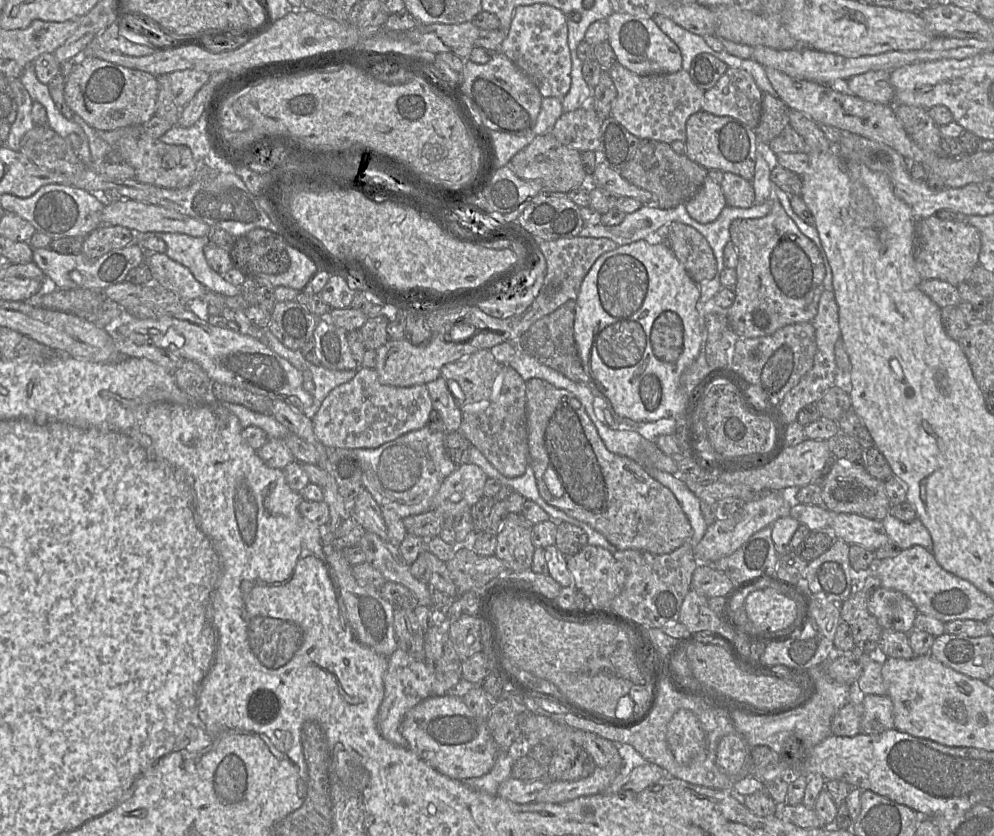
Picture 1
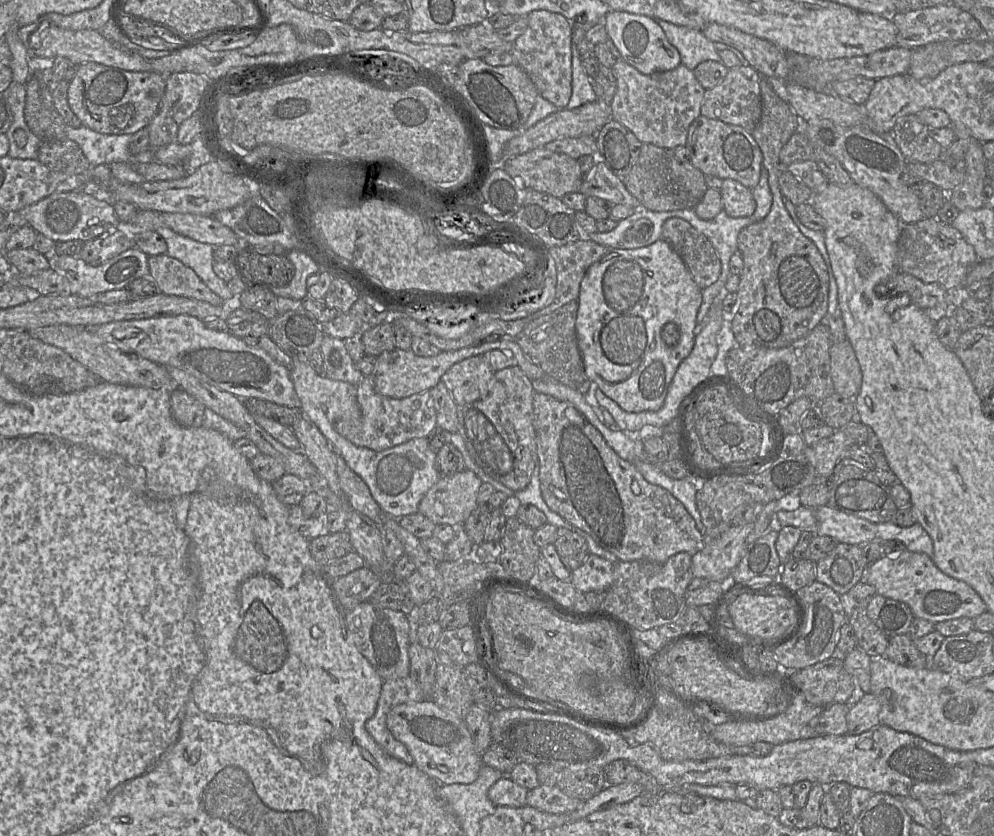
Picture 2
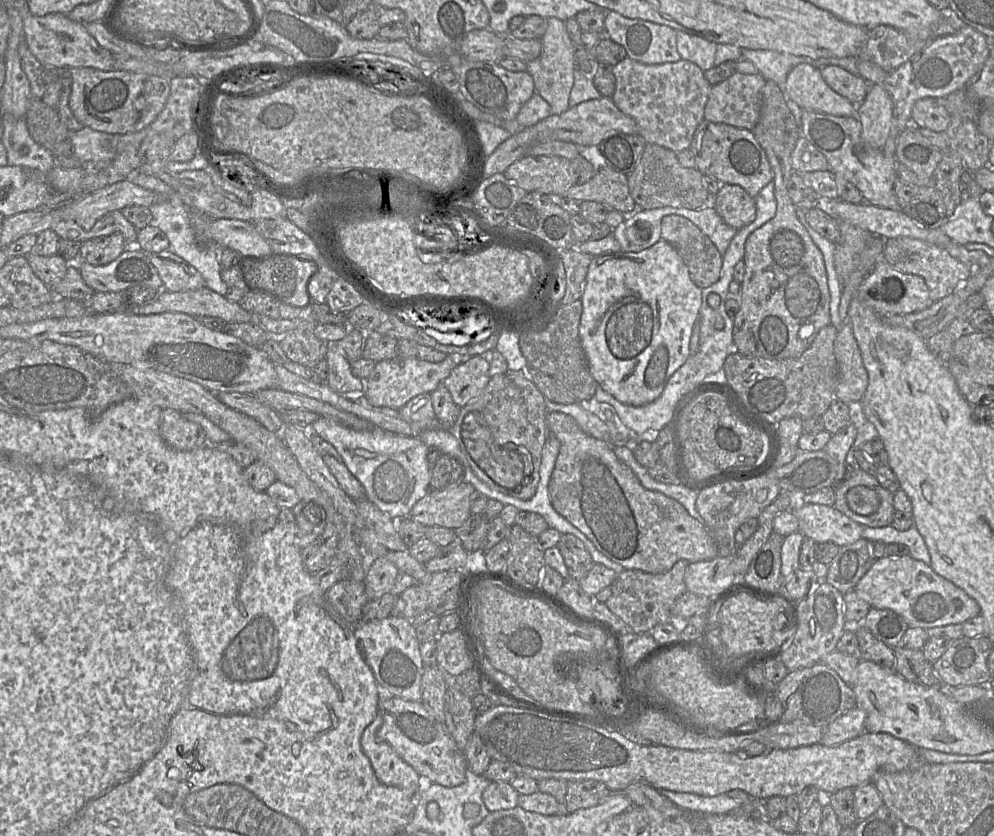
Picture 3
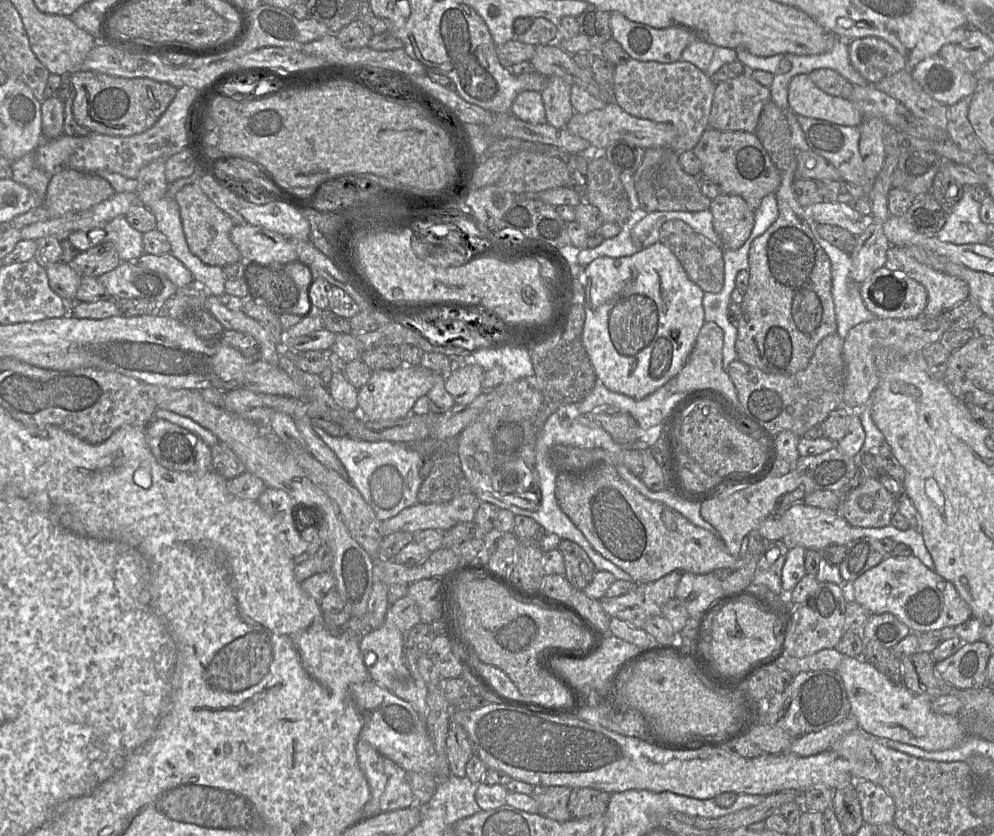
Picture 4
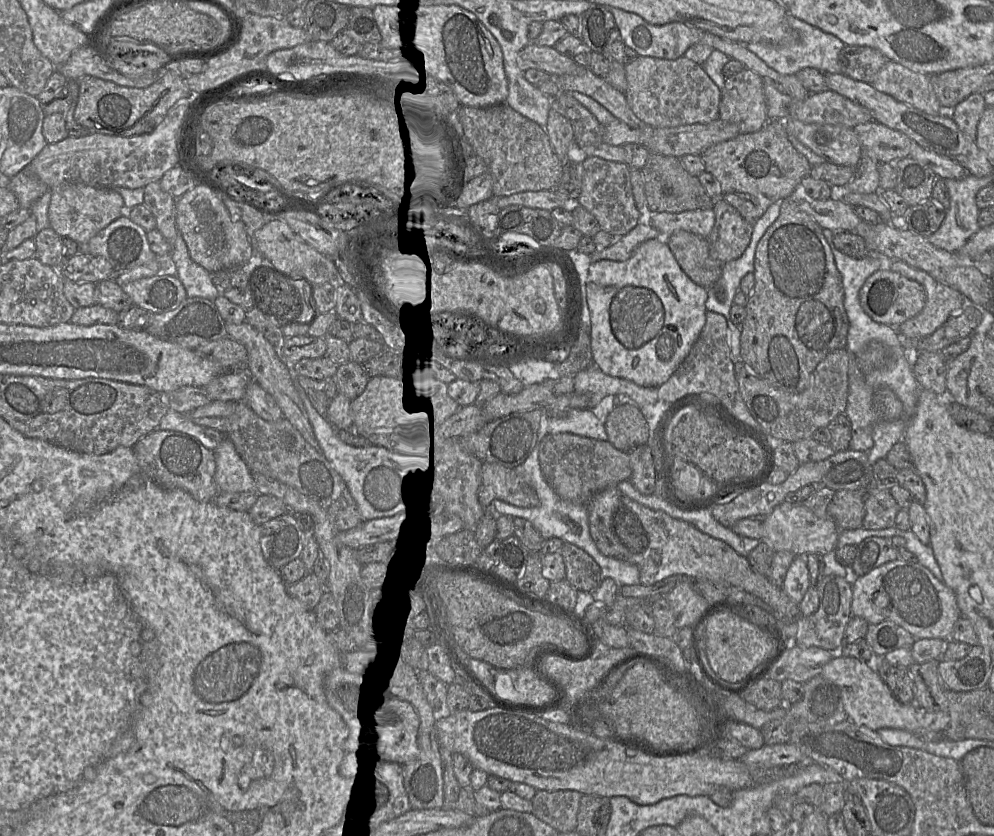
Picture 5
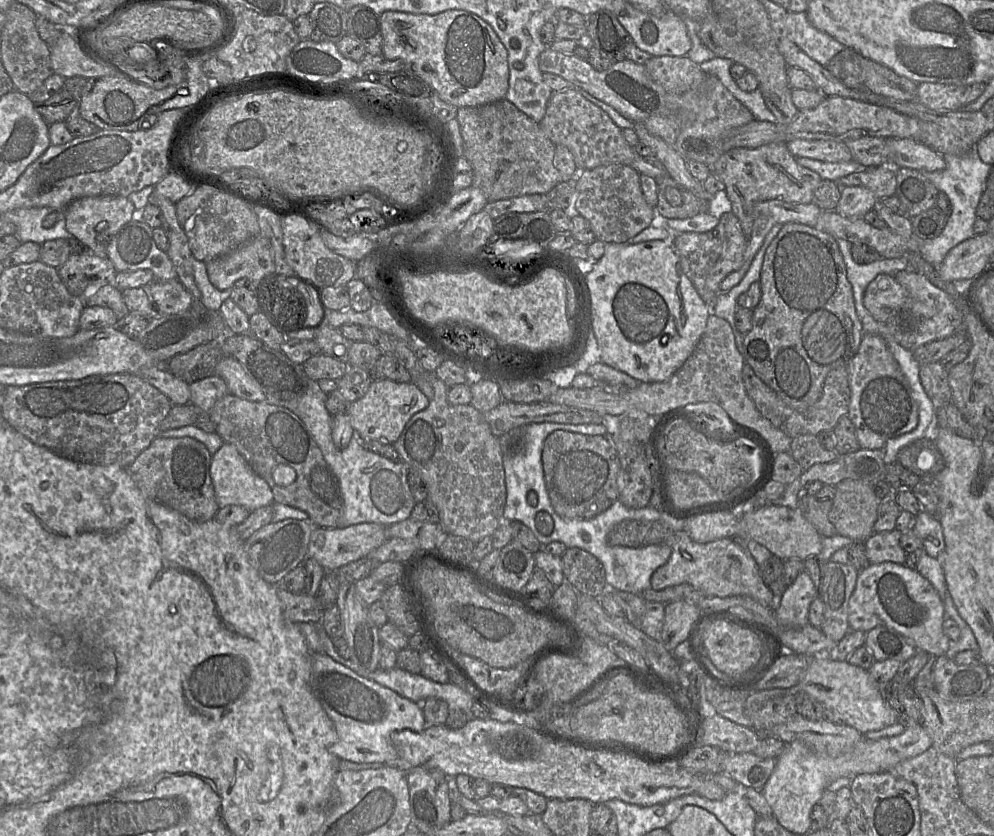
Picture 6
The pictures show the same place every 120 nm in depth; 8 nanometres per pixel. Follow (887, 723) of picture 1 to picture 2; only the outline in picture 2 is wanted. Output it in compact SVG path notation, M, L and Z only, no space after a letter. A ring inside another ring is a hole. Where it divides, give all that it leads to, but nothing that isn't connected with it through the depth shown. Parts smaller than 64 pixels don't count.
M865 693L858 703L850 706L846 715L847 734L858 735L878 725L881 703L872 693Z

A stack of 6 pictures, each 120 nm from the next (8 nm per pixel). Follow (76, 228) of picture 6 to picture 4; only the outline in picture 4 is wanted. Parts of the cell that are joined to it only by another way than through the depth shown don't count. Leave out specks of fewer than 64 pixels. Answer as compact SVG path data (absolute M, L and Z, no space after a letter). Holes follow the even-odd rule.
M65 167L51 177L43 206L50 218L60 217L88 210L114 193L112 186L99 175Z

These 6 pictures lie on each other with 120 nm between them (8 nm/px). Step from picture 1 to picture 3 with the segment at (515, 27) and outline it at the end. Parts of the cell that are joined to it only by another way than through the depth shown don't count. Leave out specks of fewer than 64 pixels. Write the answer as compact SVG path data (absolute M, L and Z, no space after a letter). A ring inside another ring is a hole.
M554 17L547 19L547 29L540 40L541 54L527 63L526 71L533 78L536 92L550 105L551 113L561 114L570 108L569 97L574 82L576 47L568 35L565 22Z

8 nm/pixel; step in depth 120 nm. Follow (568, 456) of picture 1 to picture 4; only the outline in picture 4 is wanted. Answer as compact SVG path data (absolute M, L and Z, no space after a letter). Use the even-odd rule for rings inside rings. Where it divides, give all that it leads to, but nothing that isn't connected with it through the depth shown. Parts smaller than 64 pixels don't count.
M600 463L583 473L559 472L555 496L560 509L583 533L594 550L628 573L633 582L653 582L673 571L707 574L740 567L740 557L729 553L719 535L695 526L666 504L646 498L623 480L613 465Z

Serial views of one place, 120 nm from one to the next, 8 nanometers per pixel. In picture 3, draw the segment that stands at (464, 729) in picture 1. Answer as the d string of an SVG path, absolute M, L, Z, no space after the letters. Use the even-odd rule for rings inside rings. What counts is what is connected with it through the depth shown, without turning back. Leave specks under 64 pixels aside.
M383 695L379 700L378 710L382 711L383 718L377 731L378 739L388 743L406 763L414 768L425 783L453 787L465 782L465 774L468 769L465 753L457 747L445 723L437 721L421 701L409 701L392 695Z

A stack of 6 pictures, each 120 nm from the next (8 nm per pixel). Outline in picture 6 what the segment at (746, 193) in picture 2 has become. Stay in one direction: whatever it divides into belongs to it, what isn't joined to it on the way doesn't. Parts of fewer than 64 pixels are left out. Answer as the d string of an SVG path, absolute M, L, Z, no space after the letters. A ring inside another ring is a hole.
M732 212L724 213L718 225L705 233L679 233L673 240L673 251L678 256L682 271L690 279L703 301L711 308L721 292L720 284L730 273L737 271L743 264L747 247L738 219Z

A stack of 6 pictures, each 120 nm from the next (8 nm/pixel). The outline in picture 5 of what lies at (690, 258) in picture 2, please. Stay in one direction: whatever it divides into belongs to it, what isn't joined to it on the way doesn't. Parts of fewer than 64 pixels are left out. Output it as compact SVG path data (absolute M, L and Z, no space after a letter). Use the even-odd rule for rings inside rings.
M677 230L669 236L667 245L693 282L707 289L712 288L719 301L725 300L724 288L719 285L723 263L713 258L707 239Z

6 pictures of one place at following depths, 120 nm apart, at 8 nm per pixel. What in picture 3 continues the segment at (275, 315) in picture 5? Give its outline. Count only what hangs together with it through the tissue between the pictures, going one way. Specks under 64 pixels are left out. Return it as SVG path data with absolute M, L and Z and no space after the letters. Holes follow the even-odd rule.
M270 254L261 259L243 257L240 269L243 274L243 285L247 291L262 291L273 296L279 303L306 309L310 303L307 286L315 274L315 262L300 261L287 254Z

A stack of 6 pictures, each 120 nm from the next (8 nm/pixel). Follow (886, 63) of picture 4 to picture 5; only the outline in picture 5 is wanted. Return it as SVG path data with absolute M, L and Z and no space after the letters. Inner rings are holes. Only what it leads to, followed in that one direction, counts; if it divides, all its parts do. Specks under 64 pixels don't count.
M845 45L839 54L842 74L861 82L871 83L889 59L868 46Z

